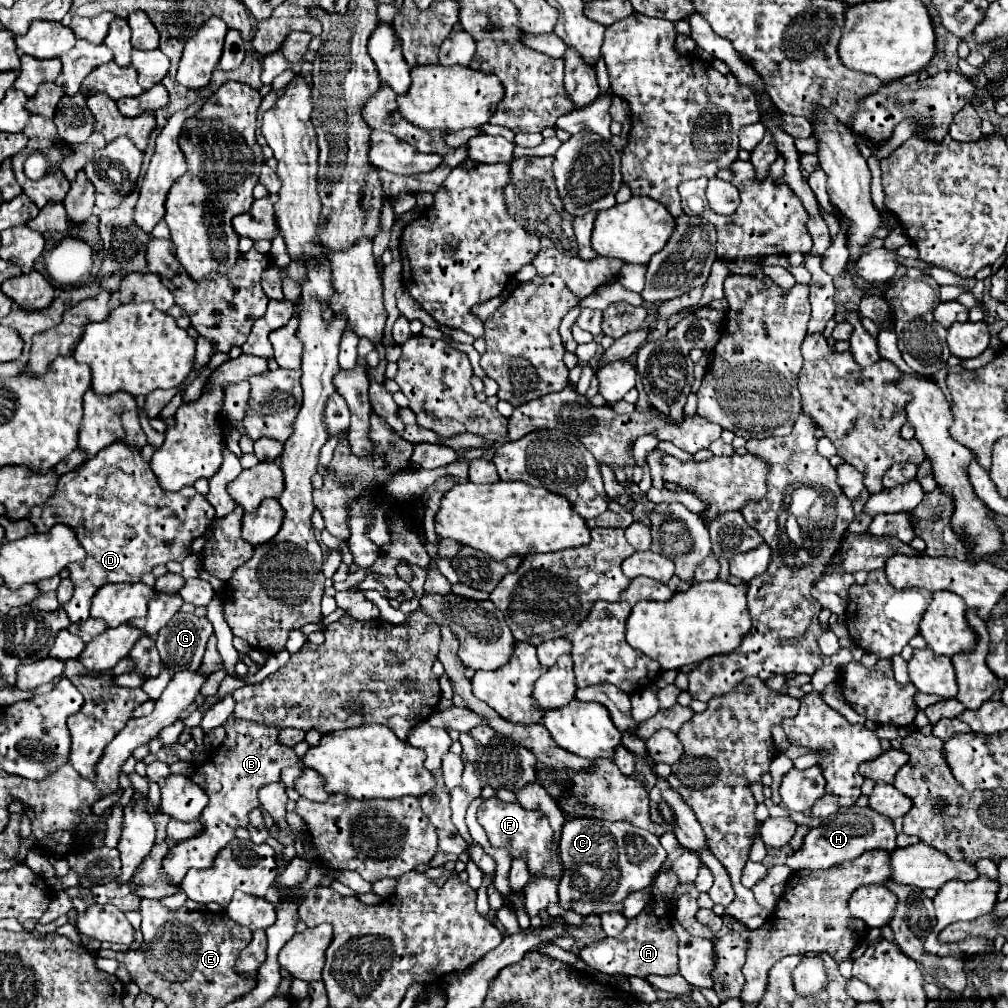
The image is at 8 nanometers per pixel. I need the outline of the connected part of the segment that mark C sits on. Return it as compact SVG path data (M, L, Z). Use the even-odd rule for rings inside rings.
M568 820L560 838L560 860L564 866L558 894L560 904L570 908L570 902L622 902L628 894L648 888L654 876L666 862L666 850L660 840L642 828L632 828L628 822L606 822L606 820ZM606 860L606 874L602 874Z

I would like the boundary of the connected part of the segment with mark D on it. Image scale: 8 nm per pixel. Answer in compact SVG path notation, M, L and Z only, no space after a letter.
M116 442L108 448L102 448L92 460L86 460L78 470L60 476L54 496L46 504L32 508L28 520L30 524L34 524L36 532L48 532L54 524L66 524L74 528L80 544L84 546L88 554L86 560L68 566L70 580L74 584L74 596L64 604L68 618L74 624L84 624L90 612L92 596L100 586L118 582L138 582L142 574L152 572L152 568L158 564L166 564L170 560L182 562L186 558L190 542L194 538L204 536L204 532L212 524L214 508L192 486L182 488L178 492L162 490L156 482L156 476L152 476L150 464L142 460L140 452L132 450L124 442Z

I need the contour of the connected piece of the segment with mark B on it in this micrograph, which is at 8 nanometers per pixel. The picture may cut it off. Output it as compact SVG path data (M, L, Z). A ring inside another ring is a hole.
M232 716L224 722L224 728L228 732L226 740L213 752L215 755L210 756L208 762L198 766L192 774L192 780L202 786L210 798L208 806L200 814L204 830L200 836L176 844L162 860L162 872L166 872L170 884L180 884L190 868L210 868L214 856L234 838L234 830L248 826L250 810L260 806L258 790L264 784L278 782L280 770L296 764L294 750L276 742L280 732L278 728L254 724L250 720L234 720Z

